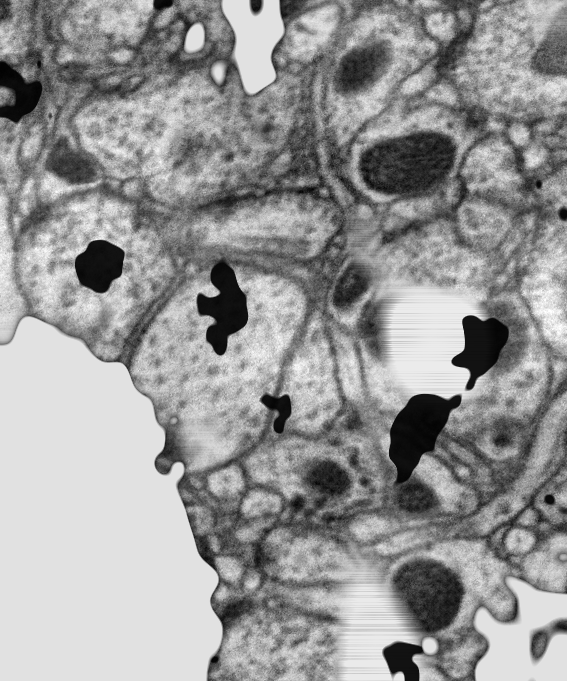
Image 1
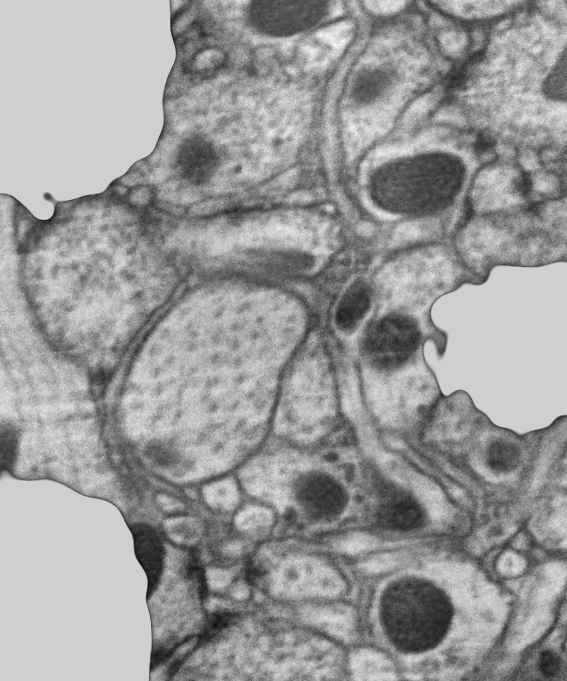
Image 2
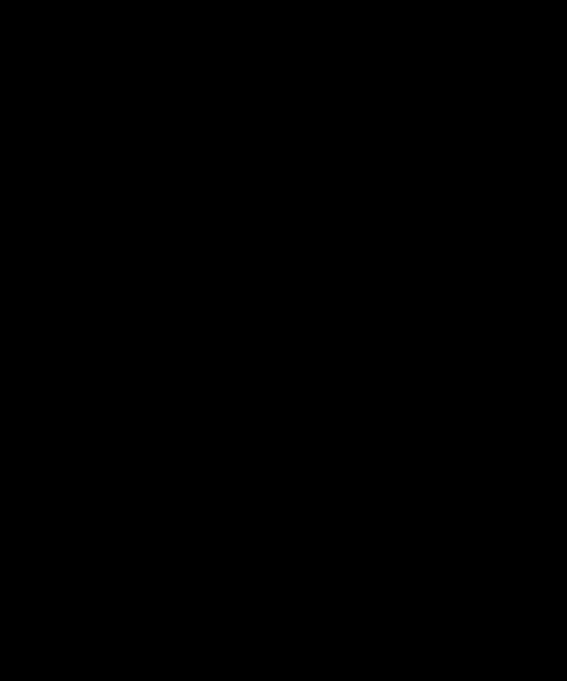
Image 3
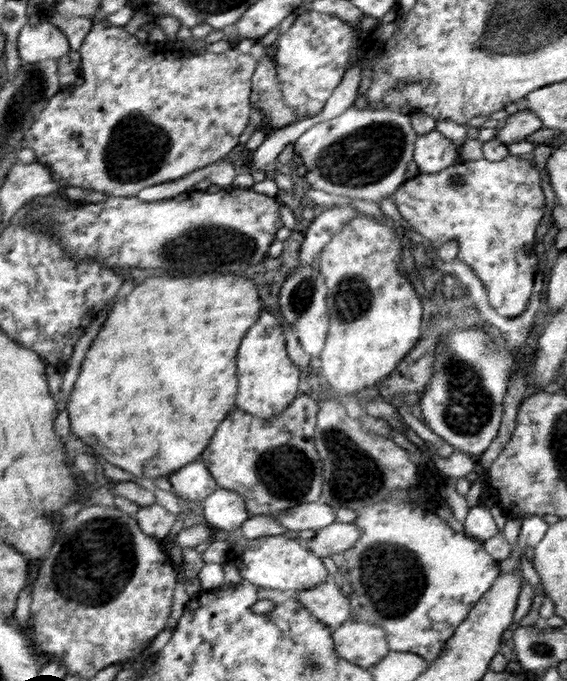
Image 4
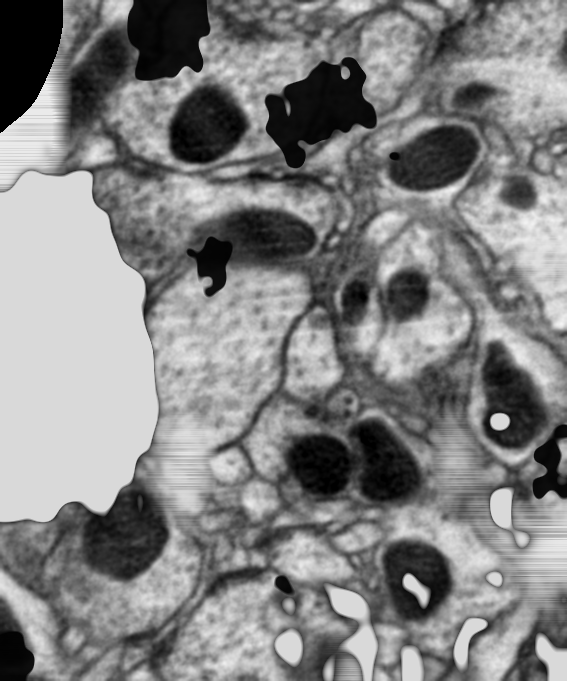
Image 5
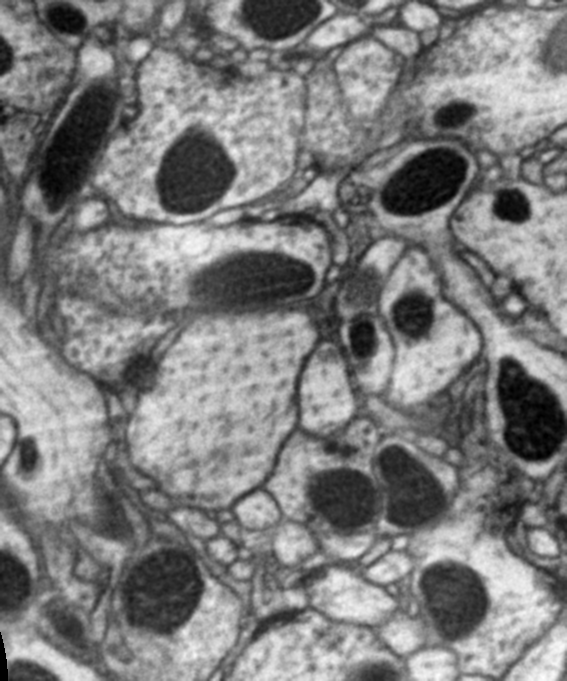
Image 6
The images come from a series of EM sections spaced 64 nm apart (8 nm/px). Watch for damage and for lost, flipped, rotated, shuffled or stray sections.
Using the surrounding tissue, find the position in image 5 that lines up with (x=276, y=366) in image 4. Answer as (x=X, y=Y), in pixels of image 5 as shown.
(x=323, y=358)

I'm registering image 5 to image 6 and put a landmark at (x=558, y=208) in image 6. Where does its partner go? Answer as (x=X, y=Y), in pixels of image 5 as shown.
(x=564, y=201)

